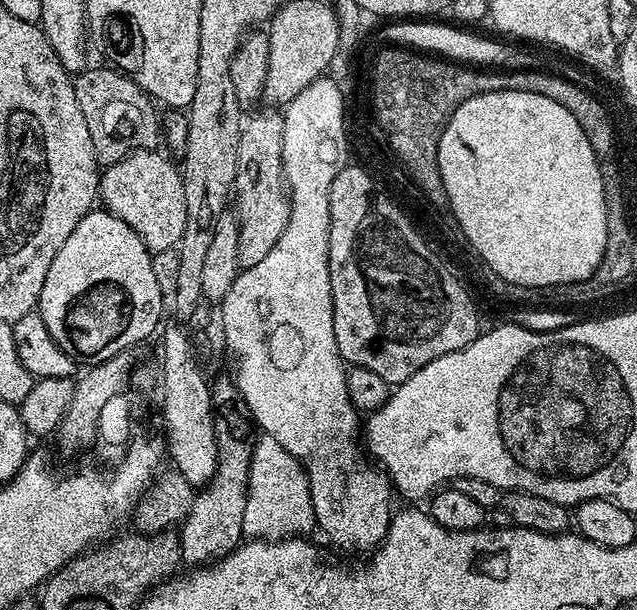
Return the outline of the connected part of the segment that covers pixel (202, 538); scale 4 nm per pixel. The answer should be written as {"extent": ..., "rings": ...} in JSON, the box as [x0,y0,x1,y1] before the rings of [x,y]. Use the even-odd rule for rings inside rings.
{"extent":[179,440,253,566],"rings":[[[225,440],[219,444],[217,471],[194,495],[188,516],[179,525],[181,560],[189,566],[205,566],[232,552],[243,540],[243,510],[247,510],[249,467],[253,444],[245,440]]]}

